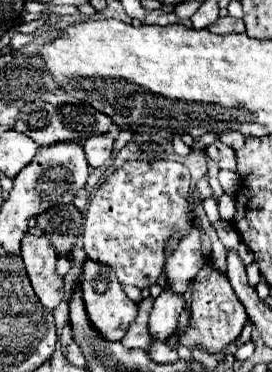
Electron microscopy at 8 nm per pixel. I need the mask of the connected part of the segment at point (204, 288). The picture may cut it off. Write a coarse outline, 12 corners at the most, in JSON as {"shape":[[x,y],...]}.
{"shape":[[204,266],[180,344],[228,352],[246,310],[228,278]]}

